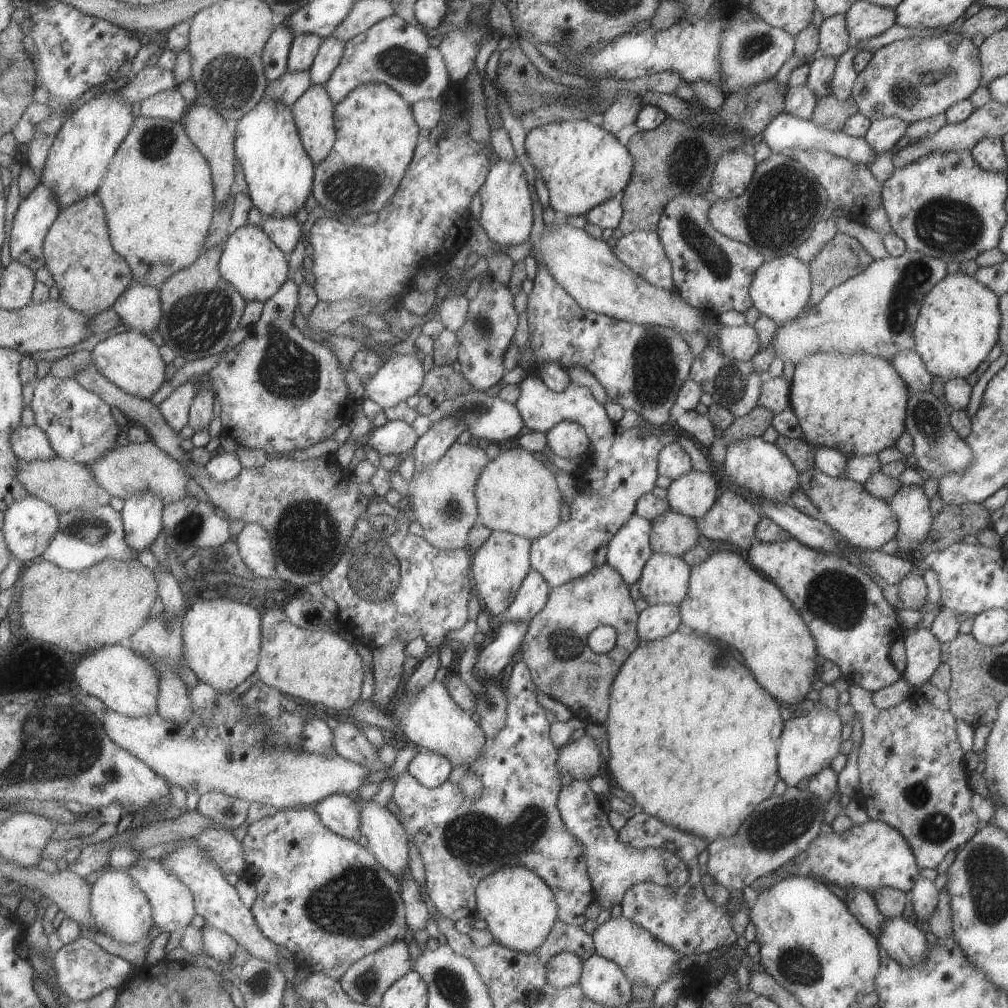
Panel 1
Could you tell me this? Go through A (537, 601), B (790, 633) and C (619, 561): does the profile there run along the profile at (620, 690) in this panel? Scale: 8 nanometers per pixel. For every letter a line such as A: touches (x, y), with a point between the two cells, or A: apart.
A: apart
B: touches (755, 679)
C: apart

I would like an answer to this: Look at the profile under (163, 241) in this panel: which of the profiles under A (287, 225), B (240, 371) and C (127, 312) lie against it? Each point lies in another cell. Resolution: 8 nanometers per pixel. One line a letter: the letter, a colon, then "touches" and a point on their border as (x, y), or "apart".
A: apart
B: apart
C: touches (144, 284)

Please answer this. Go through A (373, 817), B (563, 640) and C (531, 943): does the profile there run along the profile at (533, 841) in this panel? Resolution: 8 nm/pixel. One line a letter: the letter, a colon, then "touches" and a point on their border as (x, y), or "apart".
A: touches (404, 829)
B: touches (529, 674)
C: touches (526, 868)

